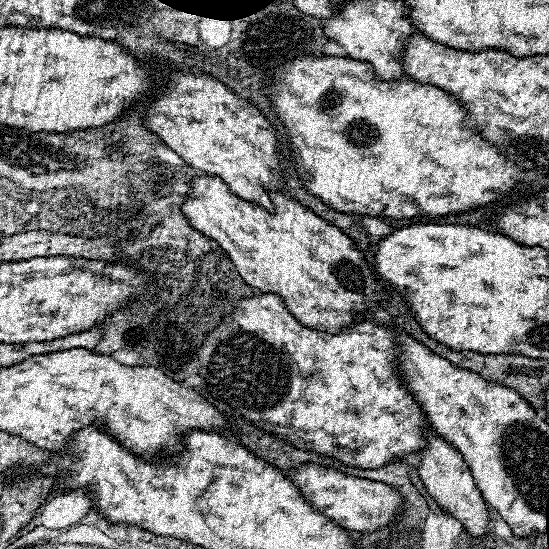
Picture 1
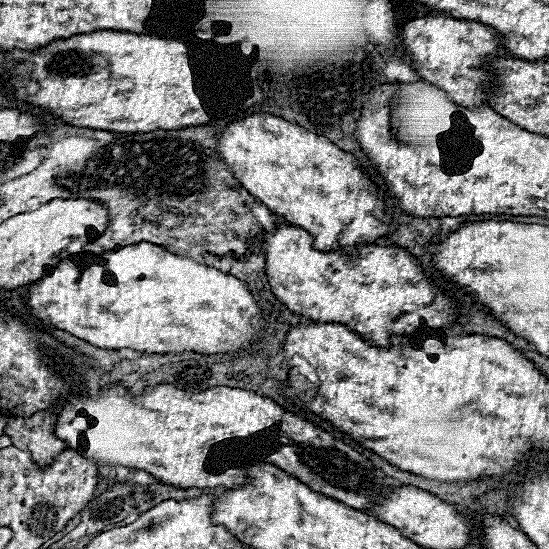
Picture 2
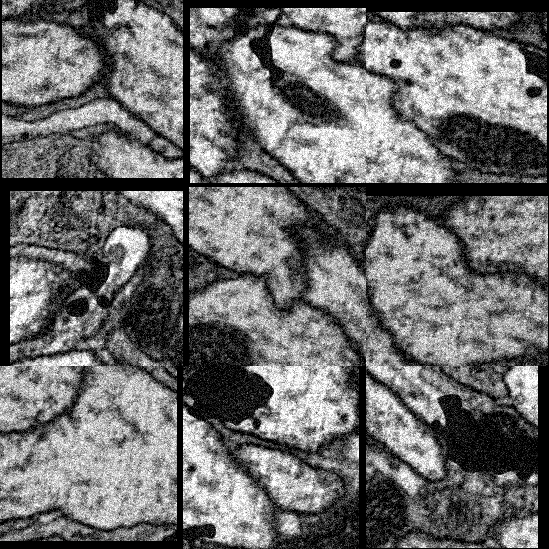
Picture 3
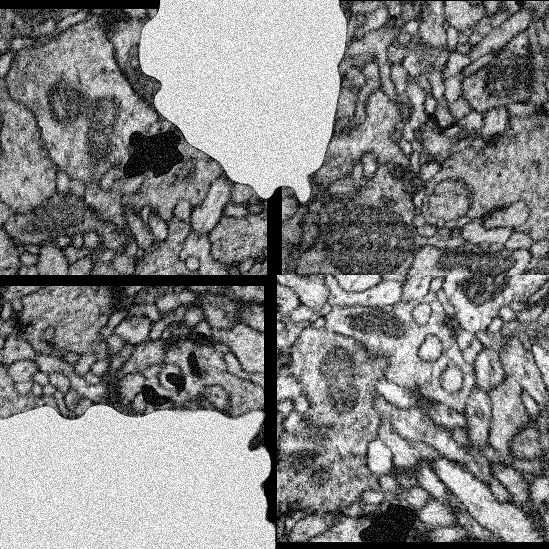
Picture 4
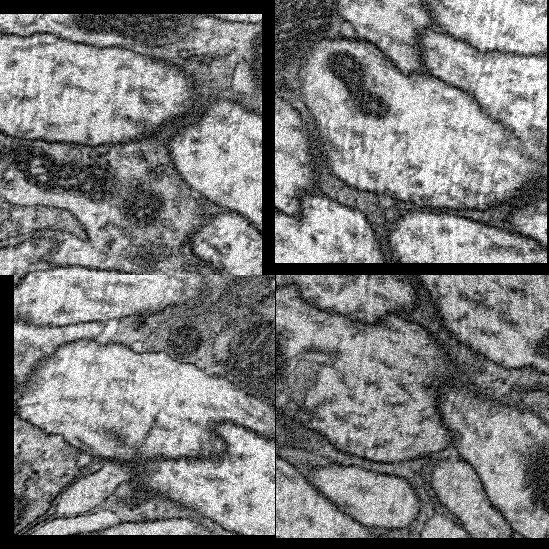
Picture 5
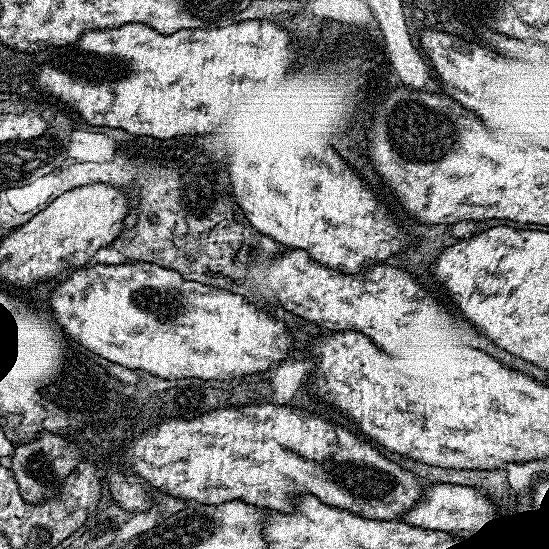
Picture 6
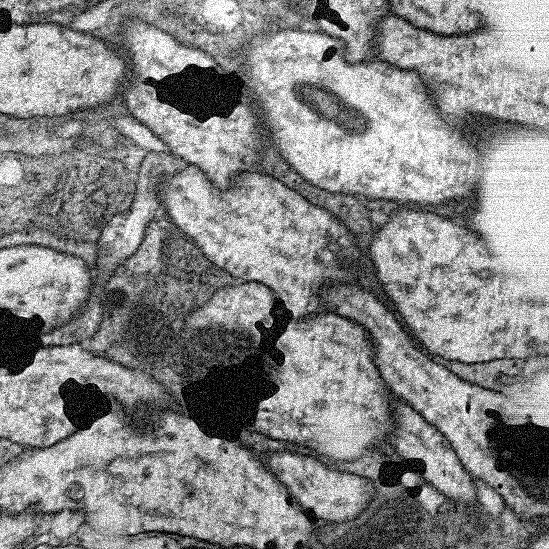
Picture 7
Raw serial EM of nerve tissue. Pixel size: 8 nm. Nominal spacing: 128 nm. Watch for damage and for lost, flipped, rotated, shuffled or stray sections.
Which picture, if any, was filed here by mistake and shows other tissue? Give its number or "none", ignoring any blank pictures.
4

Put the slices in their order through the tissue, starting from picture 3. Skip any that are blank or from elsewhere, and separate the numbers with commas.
3, 7, 1, 5, 2, 6

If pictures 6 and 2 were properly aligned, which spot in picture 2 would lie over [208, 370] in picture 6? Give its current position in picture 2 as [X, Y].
[216, 356]

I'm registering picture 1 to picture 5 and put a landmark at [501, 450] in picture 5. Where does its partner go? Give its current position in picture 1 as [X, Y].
[498, 451]

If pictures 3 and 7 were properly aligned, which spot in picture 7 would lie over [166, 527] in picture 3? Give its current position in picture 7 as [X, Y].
[173, 536]

